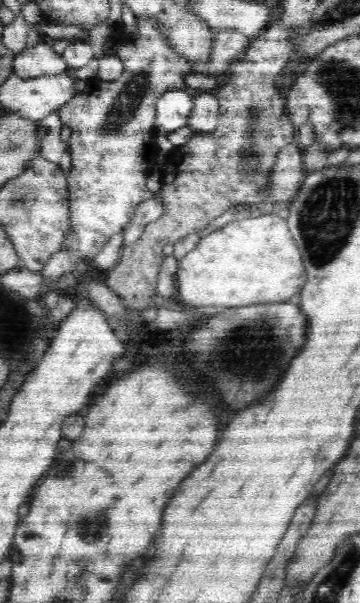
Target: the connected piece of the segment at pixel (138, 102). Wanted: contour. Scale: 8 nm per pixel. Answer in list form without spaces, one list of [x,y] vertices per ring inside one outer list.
[[[138,17],[135,35],[127,36],[124,25],[117,25],[109,39],[118,43],[119,58],[124,71],[118,80],[105,81],[95,76],[90,80],[90,88],[73,96],[63,107],[58,109],[63,124],[72,130],[69,144],[71,167],[67,171],[67,189],[69,190],[69,231],[63,237],[59,252],[53,253],[40,271],[46,281],[59,280],[71,273],[76,263],[87,258],[87,267],[93,264],[94,257],[105,245],[107,239],[115,233],[123,233],[133,217],[136,205],[153,196],[146,181],[150,168],[155,165],[159,148],[156,143],[156,103],[165,92],[190,90],[183,80],[183,75],[198,71],[198,65],[192,65],[183,55],[169,46],[166,35],[160,31],[162,25],[155,17]]]

